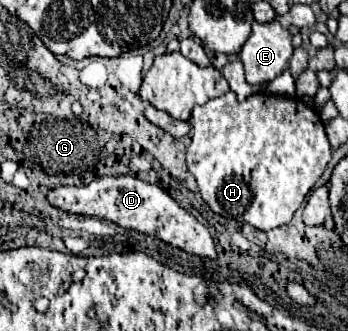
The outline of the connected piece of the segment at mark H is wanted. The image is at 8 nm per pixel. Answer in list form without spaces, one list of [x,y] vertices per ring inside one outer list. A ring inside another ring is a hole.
[[[226,92],[196,106],[190,122],[192,142],[188,146],[188,170],[194,174],[204,202],[216,214],[246,222],[256,230],[274,230],[288,224],[332,158],[332,148],[318,112],[296,96],[258,92],[238,102],[236,94]]]

